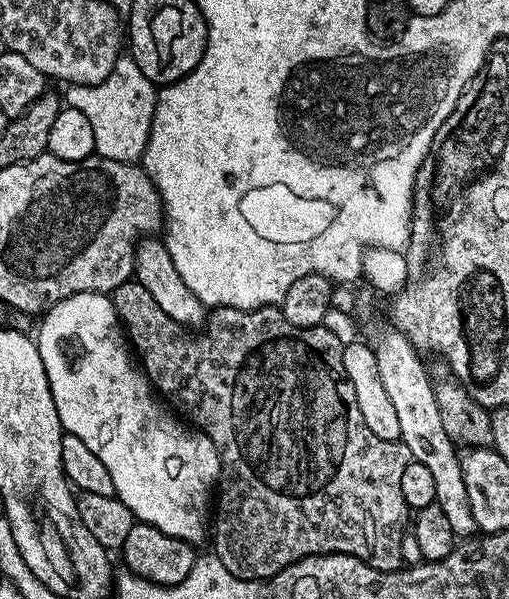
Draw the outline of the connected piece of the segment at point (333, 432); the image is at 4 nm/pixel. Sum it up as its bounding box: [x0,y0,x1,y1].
[110,281,414,581]

